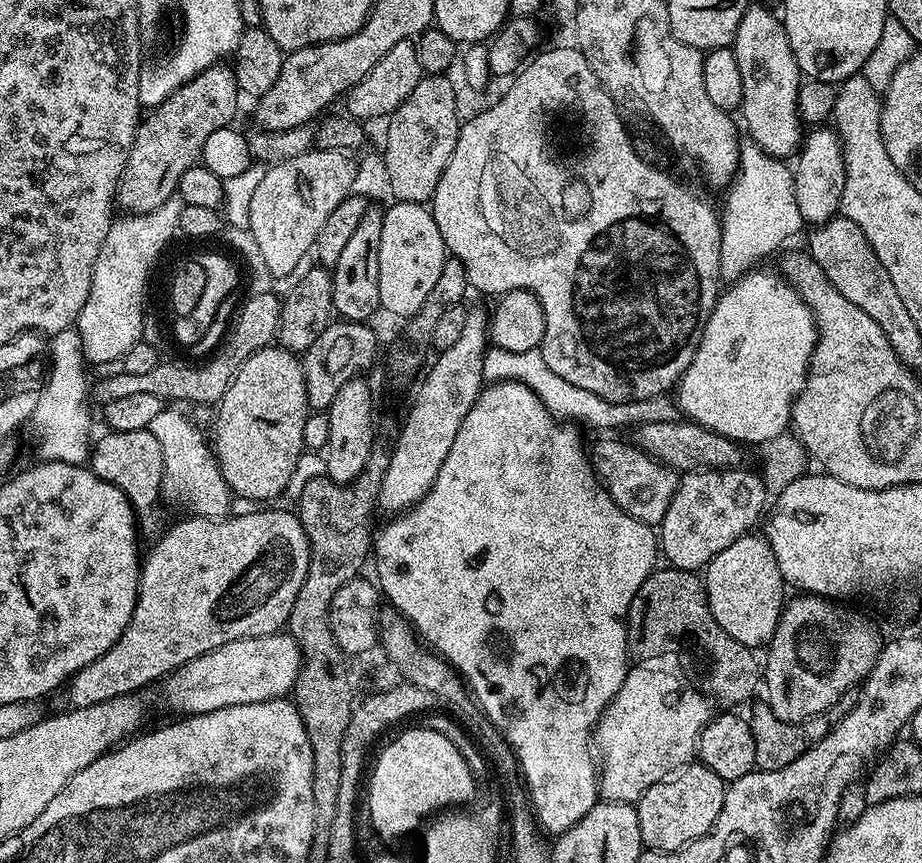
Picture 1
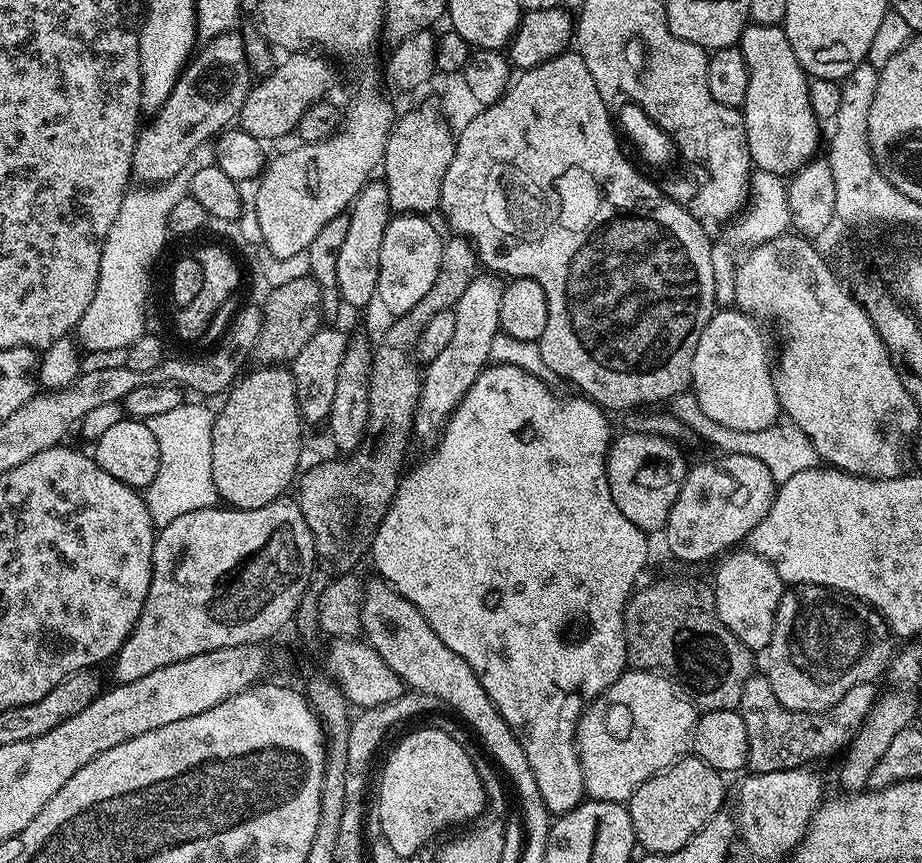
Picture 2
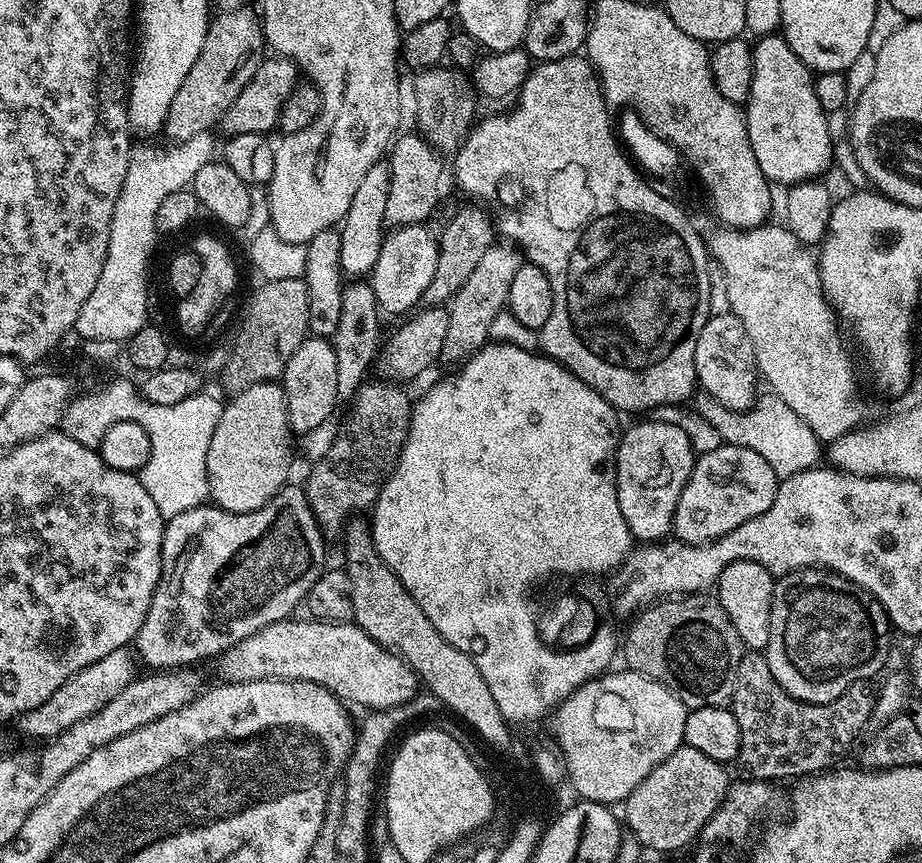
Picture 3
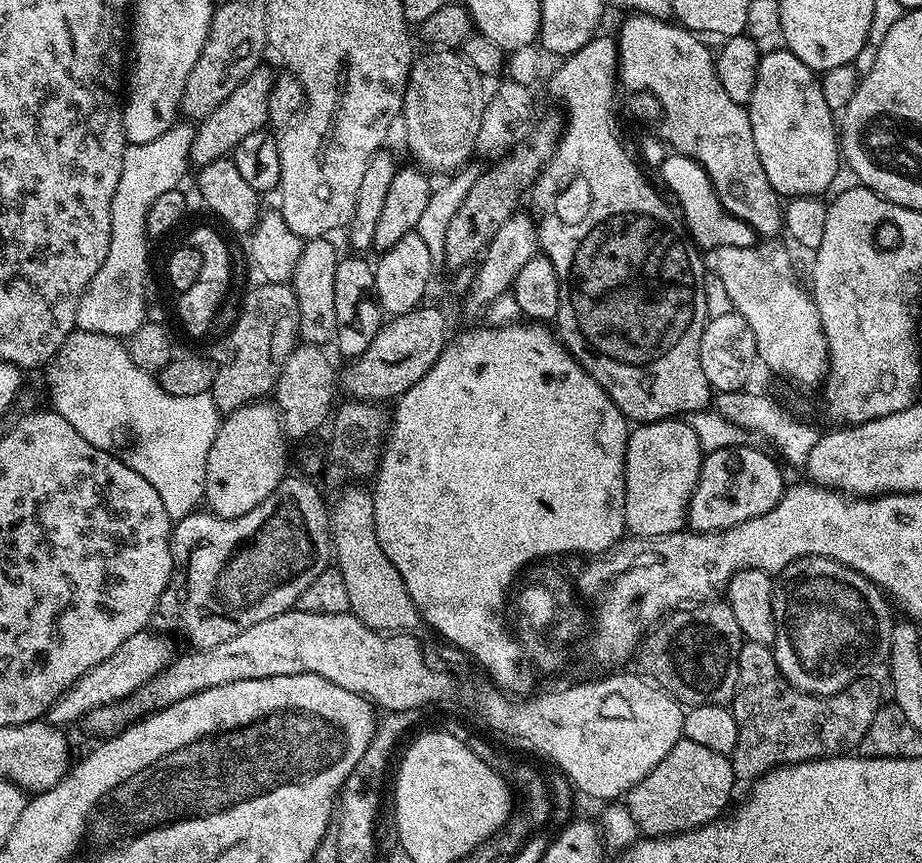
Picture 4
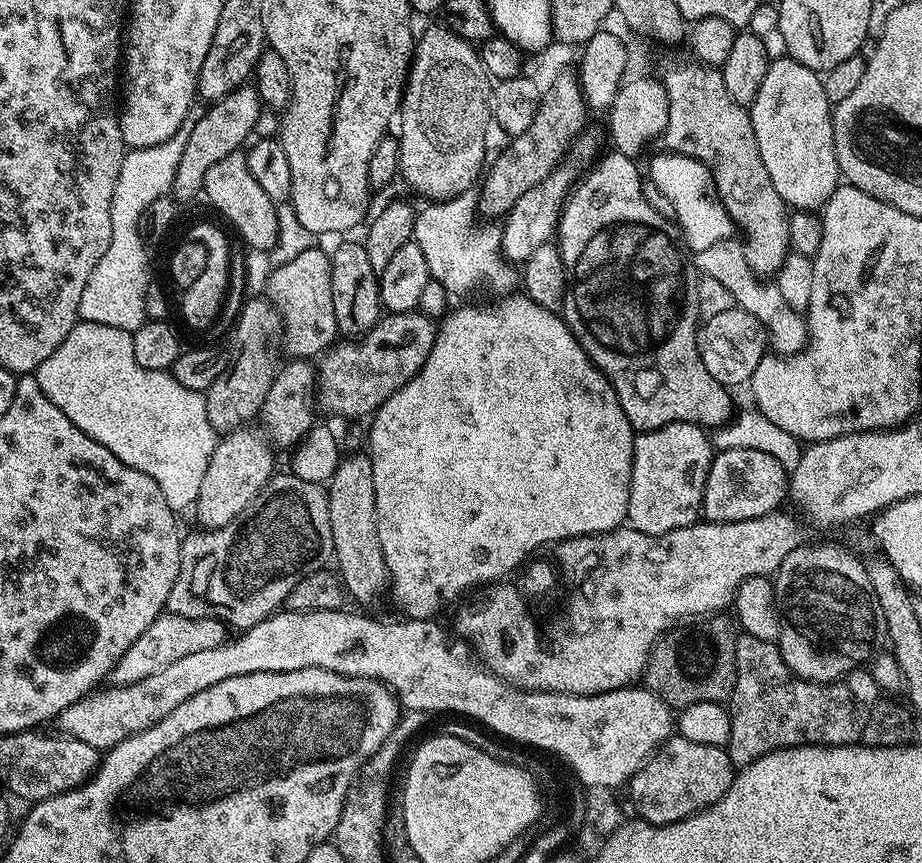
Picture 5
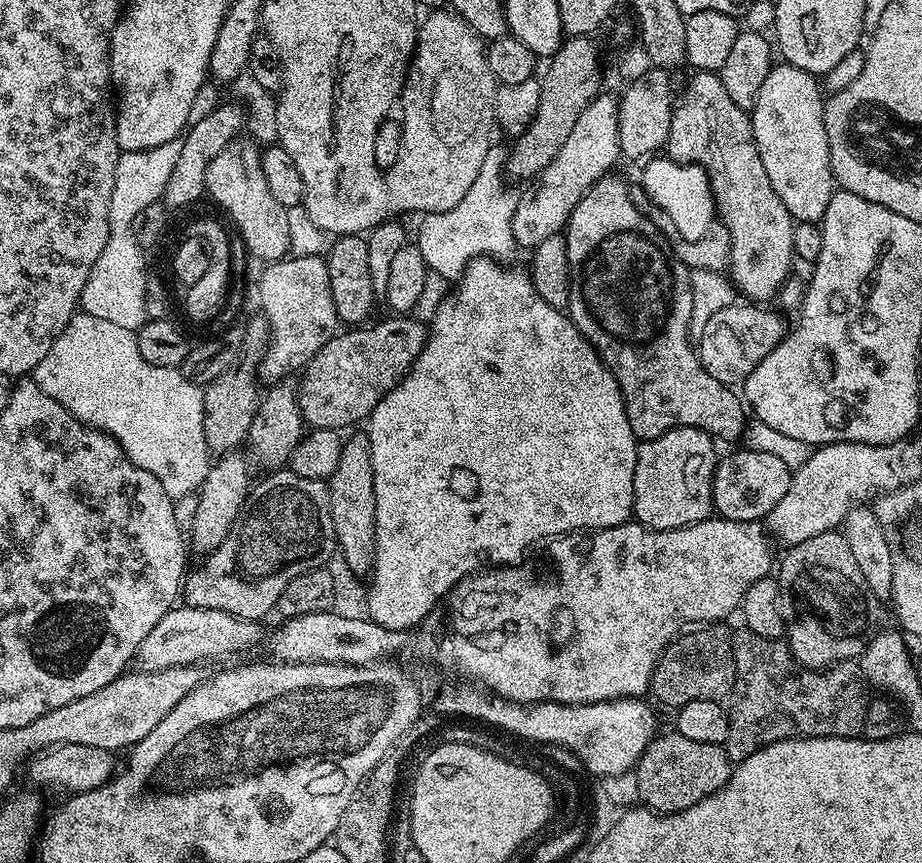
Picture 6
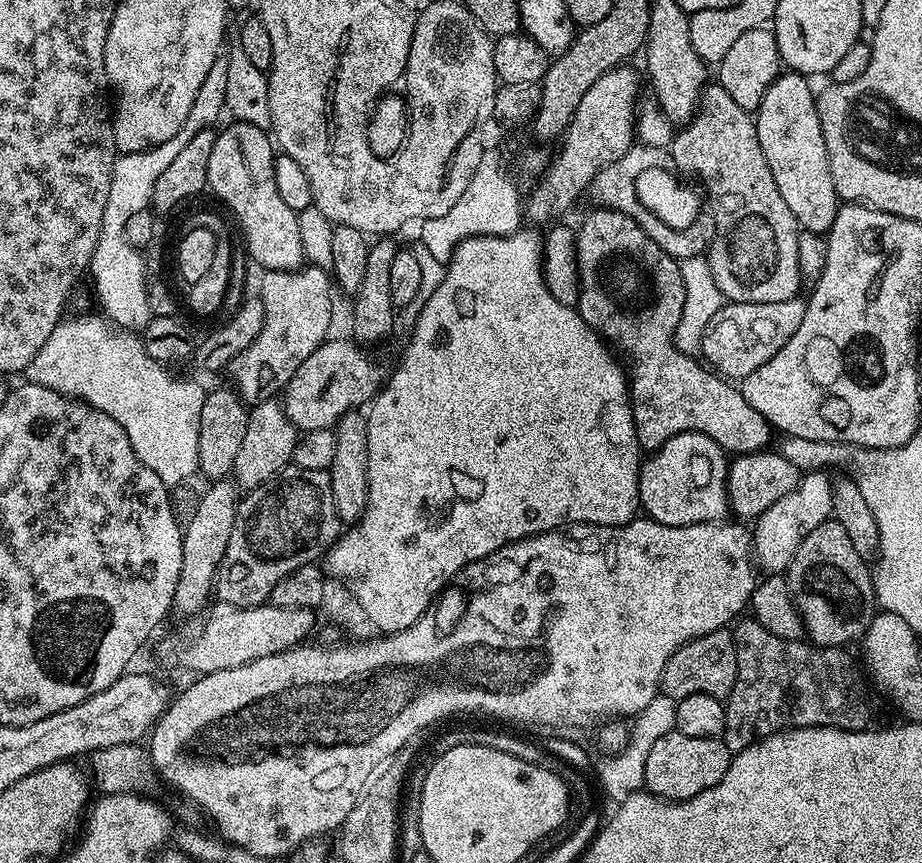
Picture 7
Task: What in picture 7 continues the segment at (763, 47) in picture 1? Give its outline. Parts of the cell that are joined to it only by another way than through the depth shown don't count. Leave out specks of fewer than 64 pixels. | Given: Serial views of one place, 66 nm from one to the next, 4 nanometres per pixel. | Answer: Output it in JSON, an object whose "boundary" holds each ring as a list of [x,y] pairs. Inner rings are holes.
{"boundary":[[[791,70],[777,76],[770,90],[766,90],[766,98],[762,98],[754,119],[758,130],[758,146],[762,146],[762,154],[766,154],[766,166],[770,166],[770,174],[774,174],[778,194],[782,194],[786,206],[790,206],[790,214],[794,214],[803,231],[826,234],[830,226],[834,226],[838,197],[834,190],[834,178],[830,174],[830,162],[822,138],[822,126],[818,122],[817,93],[812,92],[808,83],[810,80],[807,75]]]}

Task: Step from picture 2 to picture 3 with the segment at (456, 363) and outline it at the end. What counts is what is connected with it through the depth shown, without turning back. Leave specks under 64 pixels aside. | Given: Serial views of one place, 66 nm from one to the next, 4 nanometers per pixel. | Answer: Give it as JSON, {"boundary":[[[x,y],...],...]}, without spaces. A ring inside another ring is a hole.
{"boundary":[[[504,242],[493,243],[492,247],[486,250],[486,254],[482,254],[482,259],[471,272],[470,278],[466,278],[462,290],[458,290],[458,294],[454,294],[447,305],[450,326],[446,329],[446,342],[440,351],[440,360],[443,363],[459,365],[480,351],[489,343],[490,322],[494,322],[494,318],[498,318],[498,314],[505,311],[510,282],[514,282],[514,274],[518,274],[522,256],[515,247],[500,243]]]}

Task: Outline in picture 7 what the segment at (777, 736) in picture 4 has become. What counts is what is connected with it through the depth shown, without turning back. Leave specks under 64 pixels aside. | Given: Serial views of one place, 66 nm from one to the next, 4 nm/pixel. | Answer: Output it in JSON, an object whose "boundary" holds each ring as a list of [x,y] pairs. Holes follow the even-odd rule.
{"boundary":[[[737,619],[731,629],[736,647],[736,681],[732,693],[726,697],[726,726],[722,737],[729,752],[741,752],[765,736],[786,732],[789,728],[841,728],[847,732],[862,732],[869,727],[866,676],[857,657],[855,660],[848,653],[851,651],[817,648],[803,639],[778,638],[778,634],[770,634],[756,619],[744,619]]]}

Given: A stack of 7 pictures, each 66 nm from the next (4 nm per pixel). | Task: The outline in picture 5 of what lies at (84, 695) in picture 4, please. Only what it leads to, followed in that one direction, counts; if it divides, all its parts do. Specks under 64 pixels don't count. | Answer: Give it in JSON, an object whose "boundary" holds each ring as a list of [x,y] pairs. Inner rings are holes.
{"boundary":[[[161,614],[146,630],[142,630],[142,638],[118,658],[118,662],[108,673],[106,680],[109,685],[133,684],[142,682],[142,678],[150,678],[150,674],[158,674],[158,670],[166,670],[174,662],[186,658],[186,654],[195,654],[198,650],[214,650],[214,646],[225,643],[225,625],[218,620],[195,620],[185,616]]]}

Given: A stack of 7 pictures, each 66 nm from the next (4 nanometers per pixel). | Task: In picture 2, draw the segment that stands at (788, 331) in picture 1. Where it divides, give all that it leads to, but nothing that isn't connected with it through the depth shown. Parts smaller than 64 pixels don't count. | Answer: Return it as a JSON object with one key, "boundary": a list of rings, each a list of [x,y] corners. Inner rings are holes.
{"boundary":[[[717,311],[702,330],[702,338],[698,338],[698,350],[694,354],[690,391],[706,418],[714,418],[714,422],[722,422],[722,426],[730,426],[730,430],[762,430],[777,423],[781,415],[774,368],[768,365],[768,344],[756,324],[759,323],[747,312]]]}

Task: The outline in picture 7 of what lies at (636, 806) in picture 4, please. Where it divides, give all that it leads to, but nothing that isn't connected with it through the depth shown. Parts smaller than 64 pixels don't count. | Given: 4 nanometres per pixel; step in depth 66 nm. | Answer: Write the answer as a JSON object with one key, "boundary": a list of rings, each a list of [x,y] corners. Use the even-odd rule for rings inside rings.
{"boundary":[[[673,730],[662,735],[647,755],[643,787],[669,802],[689,800],[702,790],[710,790],[722,782],[726,770],[732,765],[733,753],[720,738],[690,738],[690,734],[682,734]]]}

